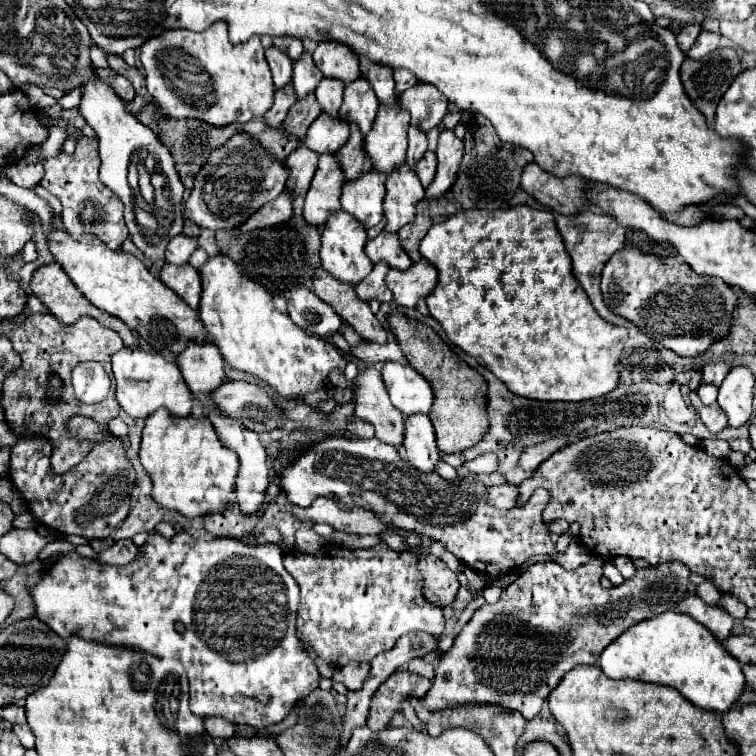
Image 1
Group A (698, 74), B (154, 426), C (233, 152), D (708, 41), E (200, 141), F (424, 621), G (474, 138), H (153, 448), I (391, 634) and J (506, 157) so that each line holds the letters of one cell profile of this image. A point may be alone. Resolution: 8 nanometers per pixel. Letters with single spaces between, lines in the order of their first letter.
A
B H
C
D
E
F I
G J

